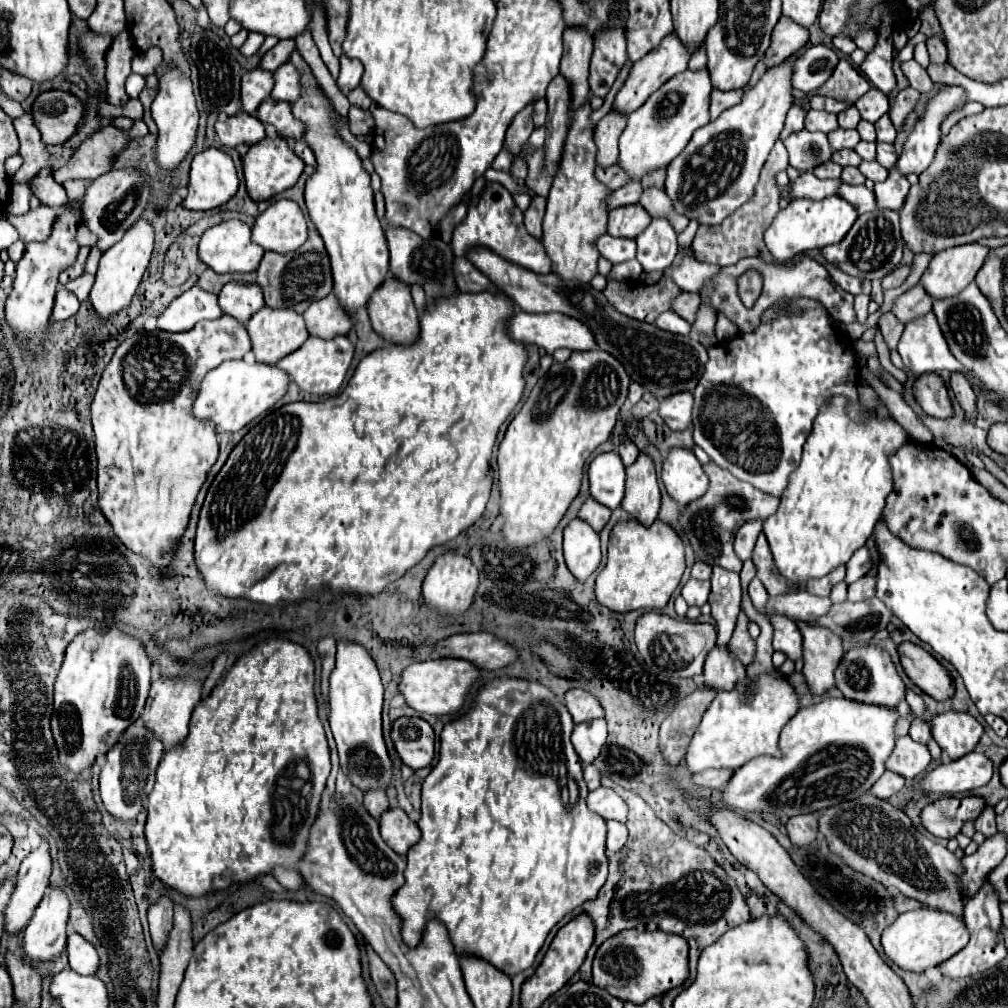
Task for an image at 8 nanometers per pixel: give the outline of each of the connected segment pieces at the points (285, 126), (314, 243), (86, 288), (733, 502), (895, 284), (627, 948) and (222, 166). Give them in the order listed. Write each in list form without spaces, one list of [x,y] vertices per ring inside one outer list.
[[[263,100],[263,104],[259,106],[259,120],[265,124],[273,124],[277,128],[277,132],[281,136],[291,136],[295,140],[303,138],[305,134],[305,124],[301,124],[301,120],[297,120],[291,112],[291,104],[283,102],[283,100]]]
[[[311,230],[307,242],[297,248],[295,252],[289,254],[279,254],[279,252],[265,252],[261,266],[251,272],[251,274],[217,274],[211,268],[207,268],[199,280],[197,286],[205,292],[219,294],[219,290],[227,284],[227,280],[241,280],[241,282],[253,282],[259,284],[263,294],[265,294],[265,306],[269,308],[289,308],[295,310],[297,314],[303,314],[311,302],[325,298],[333,290],[333,280],[331,280],[331,268],[329,268],[329,256],[325,252],[321,236]]]
[[[83,274],[83,276],[79,276],[77,280],[71,280],[69,284],[65,284],[65,288],[67,288],[69,292],[73,292],[73,294],[79,298],[79,302],[85,302],[85,300],[89,298],[89,292],[91,292],[91,286],[93,286],[93,280],[95,280],[95,276]]]
[[[707,464],[703,466],[703,470],[711,482],[709,492],[701,496],[701,500],[687,506],[687,510],[681,514],[681,524],[695,550],[695,558],[705,560],[711,566],[741,572],[741,560],[737,560],[737,554],[733,552],[735,532],[749,520],[767,520],[769,516],[773,516],[773,512],[777,512],[779,508],[779,498],[737,480],[731,472],[719,468],[717,464]]]
[[[899,266],[899,268],[895,268],[889,276],[885,276],[883,278],[883,288],[885,290],[889,290],[889,288],[899,288],[903,282],[905,282],[905,278],[909,276],[909,266]]]
[[[623,930],[599,946],[593,960],[593,984],[625,1002],[643,1004],[653,996],[681,986],[689,978],[687,952],[687,940],[677,934],[663,930]]]
[[[207,148],[195,154],[191,162],[189,194],[183,206],[189,210],[211,210],[225,204],[239,188],[233,158],[219,150]]]

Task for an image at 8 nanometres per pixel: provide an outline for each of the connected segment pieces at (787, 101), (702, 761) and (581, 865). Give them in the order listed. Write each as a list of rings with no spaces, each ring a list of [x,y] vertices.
[[[791,60],[783,66],[773,66],[765,76],[743,92],[737,106],[725,110],[717,120],[709,122],[693,134],[685,152],[667,166],[665,192],[677,214],[697,220],[705,226],[717,226],[737,208],[749,202],[759,182],[759,172],[779,138],[785,114],[791,108],[793,96],[789,86]]]
[[[763,674],[753,684],[753,688],[741,686],[733,692],[717,692],[687,746],[687,770],[691,774],[709,768],[737,770],[757,756],[777,756],[779,732],[795,716],[797,710],[797,694],[789,682],[785,682],[785,678],[781,682]]]
[[[497,678],[487,682],[477,696],[475,706],[461,716],[455,722],[445,724],[441,732],[441,750],[439,750],[439,762],[429,772],[429,776],[423,782],[423,806],[421,806],[421,820],[417,822],[421,828],[421,840],[407,852],[407,868],[405,868],[405,884],[395,892],[391,904],[393,910],[401,918],[401,938],[407,946],[415,948],[421,938],[423,930],[429,920],[439,920],[447,926],[449,938],[455,946],[457,956],[475,956],[497,970],[501,970],[507,976],[515,976],[523,970],[527,970],[533,962],[537,952],[541,950],[547,934],[551,928],[569,912],[573,912],[577,906],[581,906],[585,900],[593,900],[597,896],[599,888],[605,884],[607,878],[607,856],[605,856],[605,820],[593,812],[589,812],[585,800],[587,800],[587,784],[583,780],[581,772],[581,760],[571,744],[571,730],[573,720],[567,712],[567,708],[555,698],[555,694],[537,682],[517,680],[517,678]]]

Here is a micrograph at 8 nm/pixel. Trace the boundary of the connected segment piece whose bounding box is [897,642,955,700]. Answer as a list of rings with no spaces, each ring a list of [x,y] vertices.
[[[903,642],[897,650],[905,674],[925,694],[933,696],[935,700],[947,700],[955,694],[955,686],[951,686],[949,672],[927,650],[911,642]]]

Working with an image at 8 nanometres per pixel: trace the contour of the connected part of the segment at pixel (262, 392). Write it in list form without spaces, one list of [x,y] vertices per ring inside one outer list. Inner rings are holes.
[[[247,360],[223,362],[219,368],[207,372],[197,388],[197,396],[193,398],[193,418],[201,422],[211,420],[215,428],[223,432],[237,432],[253,418],[269,410],[287,392],[287,384],[289,376],[285,376],[285,372],[281,372],[277,366],[265,366]]]

